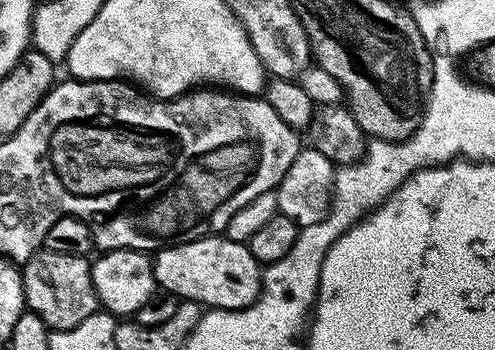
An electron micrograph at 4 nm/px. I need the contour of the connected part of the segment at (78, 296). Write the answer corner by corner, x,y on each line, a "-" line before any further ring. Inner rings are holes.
44,248
23,263
22,269
26,307
48,325
49,331
73,330
97,313
98,303
88,258
66,256
66,252

